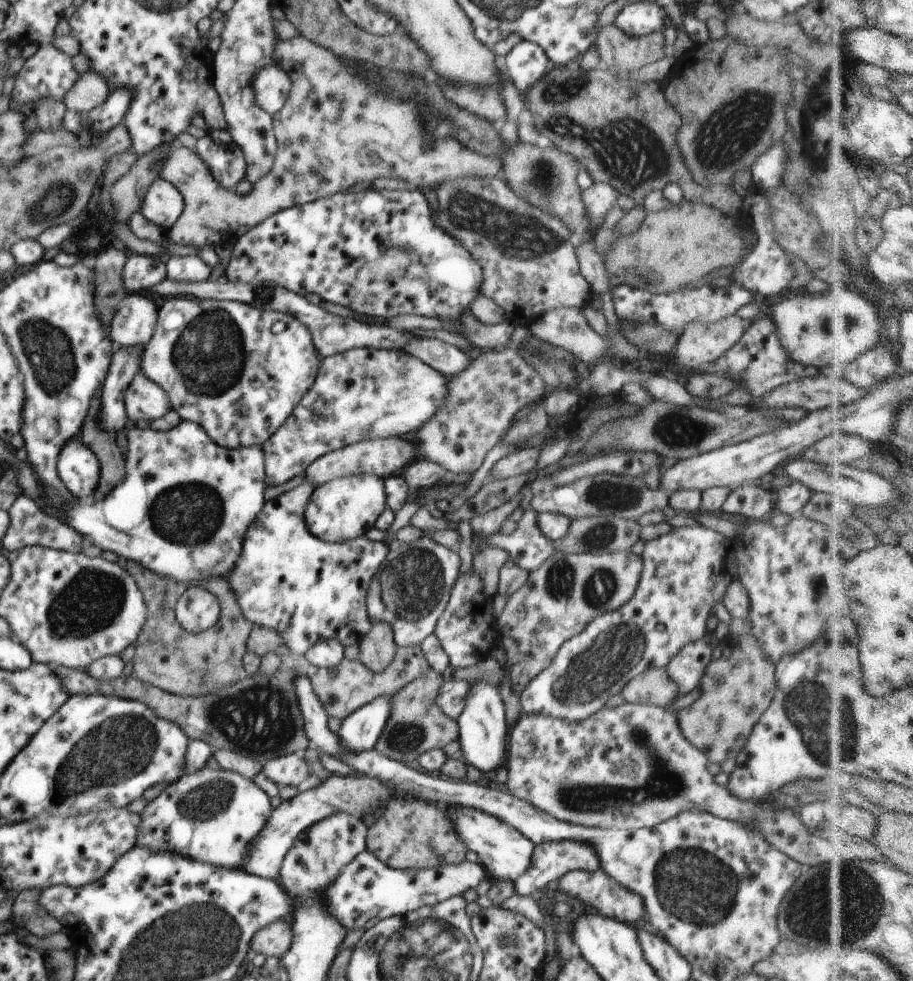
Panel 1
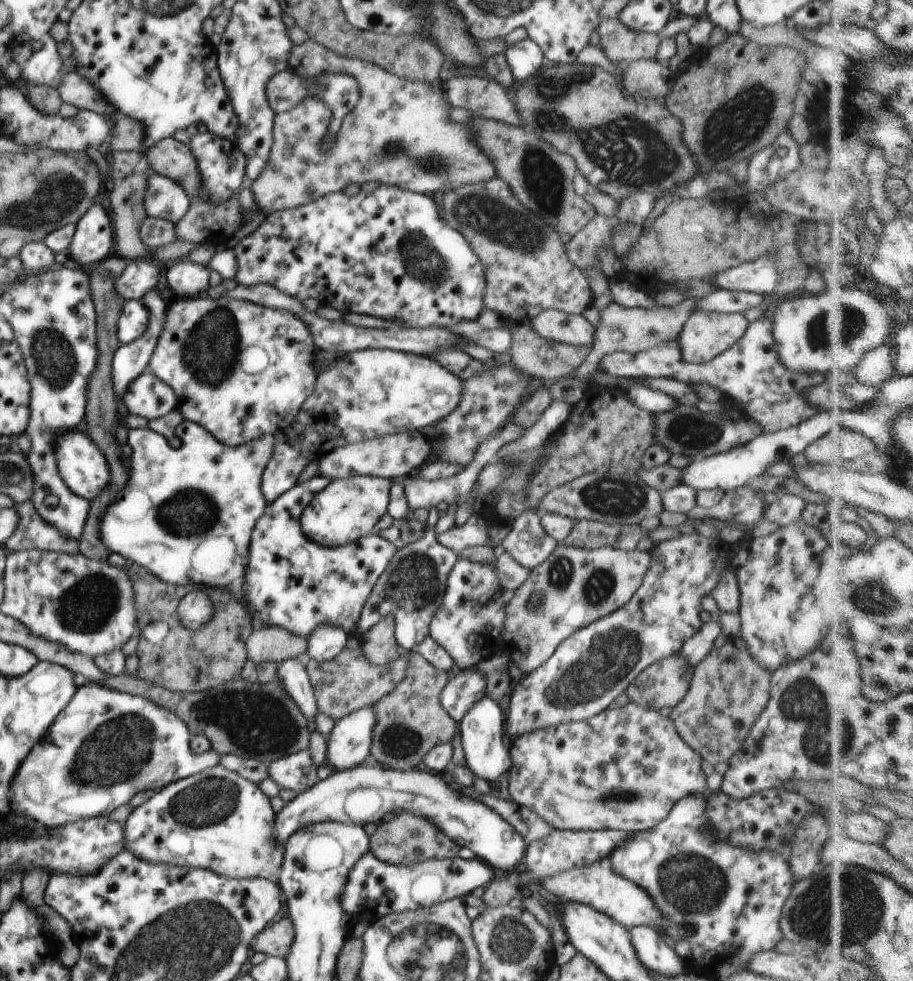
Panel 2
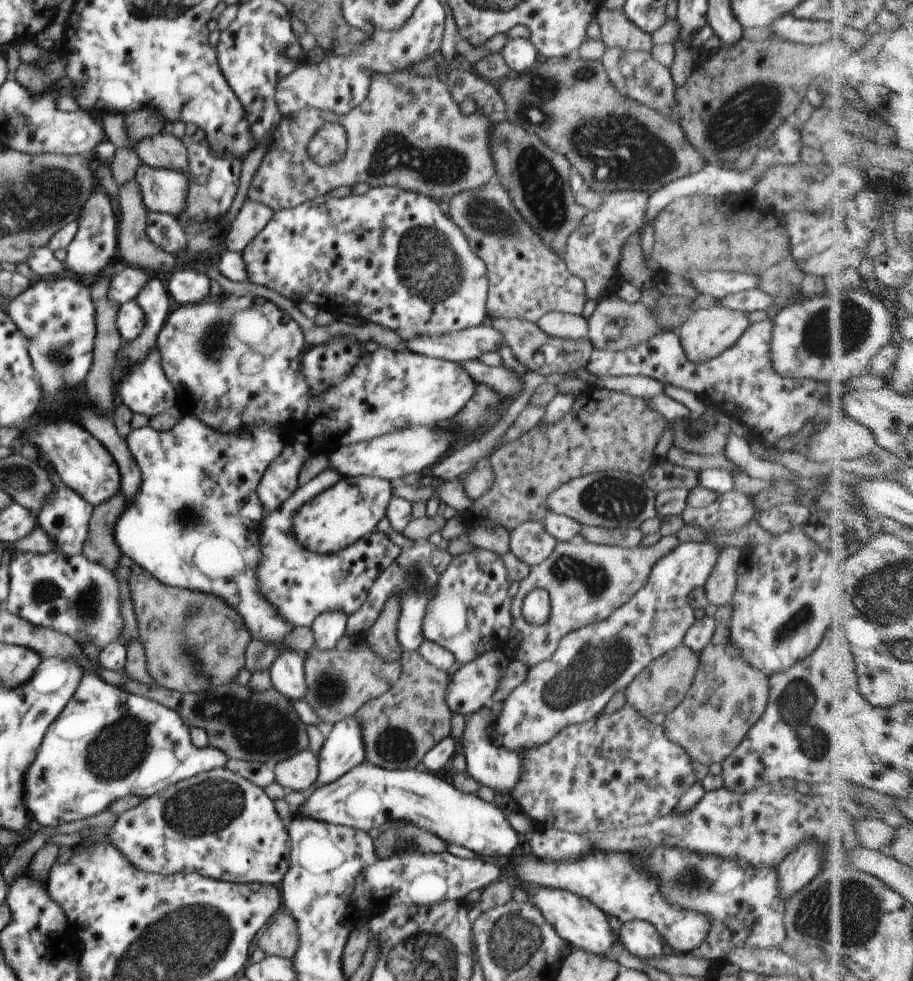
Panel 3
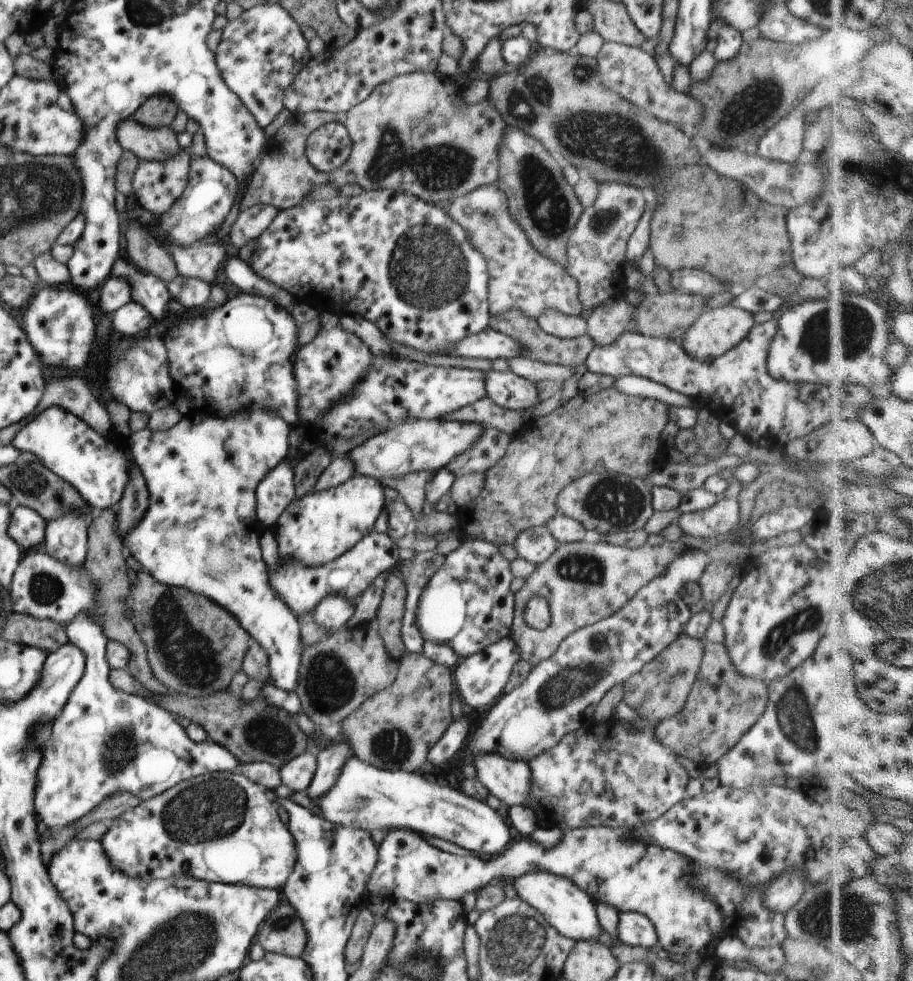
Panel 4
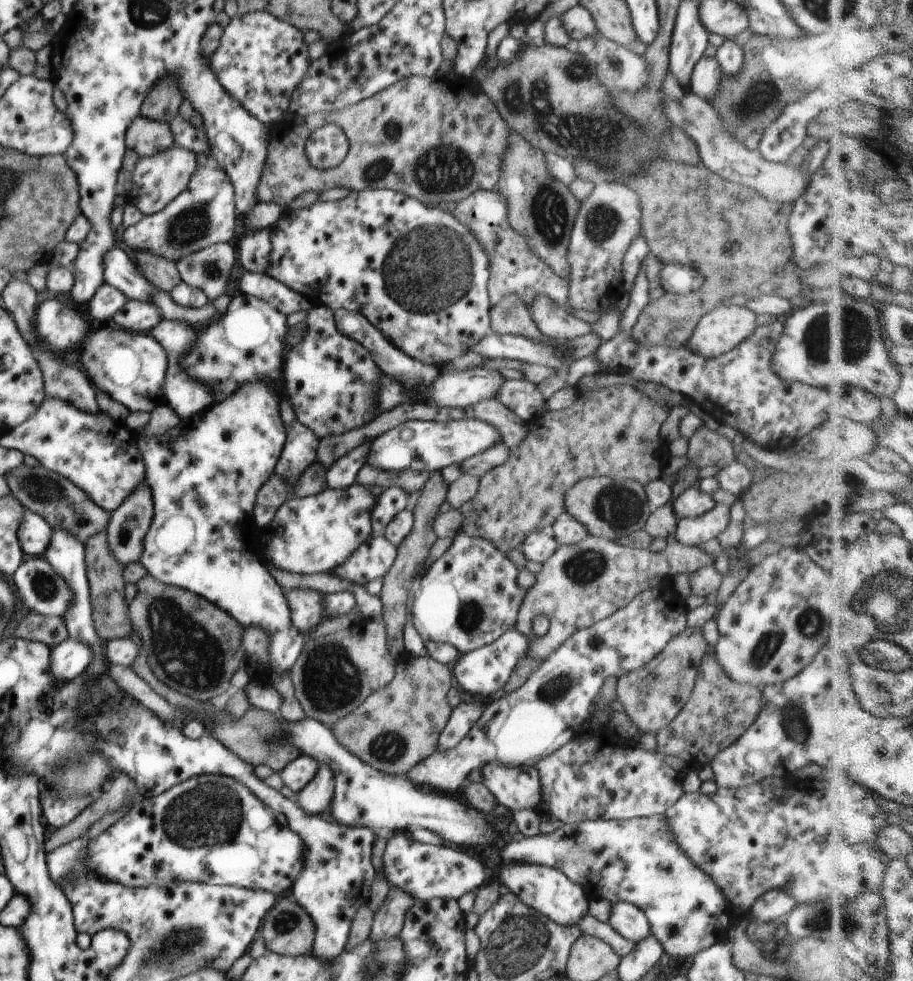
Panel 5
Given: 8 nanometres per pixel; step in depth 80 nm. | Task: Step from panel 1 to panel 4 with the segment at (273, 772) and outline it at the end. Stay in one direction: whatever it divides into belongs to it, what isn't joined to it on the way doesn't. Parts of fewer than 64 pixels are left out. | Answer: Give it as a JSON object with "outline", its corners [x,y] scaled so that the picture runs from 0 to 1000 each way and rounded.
{"outline":[[[338,764],[310,779],[306,783],[306,790],[310,799],[321,807],[329,807],[340,801],[346,784],[347,770]]]}

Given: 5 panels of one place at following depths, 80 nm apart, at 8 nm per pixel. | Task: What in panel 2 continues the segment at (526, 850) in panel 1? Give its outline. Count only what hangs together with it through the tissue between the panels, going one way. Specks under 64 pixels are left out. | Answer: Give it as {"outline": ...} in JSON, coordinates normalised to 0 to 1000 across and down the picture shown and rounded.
{"outline":[[[399,779],[363,789],[335,806],[325,808],[323,814],[302,831],[301,855],[311,864],[321,848],[342,839],[361,837],[398,843],[404,838],[414,841],[440,827],[478,840],[504,864],[515,864],[524,876],[543,887],[544,892],[554,893],[563,887],[577,866],[577,858],[553,834],[528,817],[495,805],[482,791],[459,783],[441,786]]]}

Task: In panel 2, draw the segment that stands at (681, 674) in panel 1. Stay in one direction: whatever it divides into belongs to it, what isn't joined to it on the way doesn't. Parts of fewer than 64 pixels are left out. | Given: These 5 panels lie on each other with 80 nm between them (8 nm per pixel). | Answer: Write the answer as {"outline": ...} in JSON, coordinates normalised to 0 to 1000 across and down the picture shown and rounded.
{"outline":[[[775,633],[758,647],[750,652],[745,667],[752,676],[757,677],[759,683],[763,677],[782,662],[782,652],[790,645],[789,637],[784,633]]]}

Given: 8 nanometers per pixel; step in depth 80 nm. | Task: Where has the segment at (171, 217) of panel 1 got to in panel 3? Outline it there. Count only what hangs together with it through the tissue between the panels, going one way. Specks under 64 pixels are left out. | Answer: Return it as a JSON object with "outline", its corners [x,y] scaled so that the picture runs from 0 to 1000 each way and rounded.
{"outline":[[[154,166],[147,186],[152,188],[162,215],[184,217],[196,222],[207,193],[205,176]]]}

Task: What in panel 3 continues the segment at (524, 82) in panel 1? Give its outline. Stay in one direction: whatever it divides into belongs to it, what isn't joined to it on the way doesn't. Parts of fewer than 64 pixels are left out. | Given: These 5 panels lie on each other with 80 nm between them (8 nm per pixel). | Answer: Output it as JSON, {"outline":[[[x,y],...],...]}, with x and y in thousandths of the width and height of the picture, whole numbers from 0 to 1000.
{"outline":[[[575,39],[558,40],[548,54],[564,75],[583,69],[593,59],[585,44]]]}

